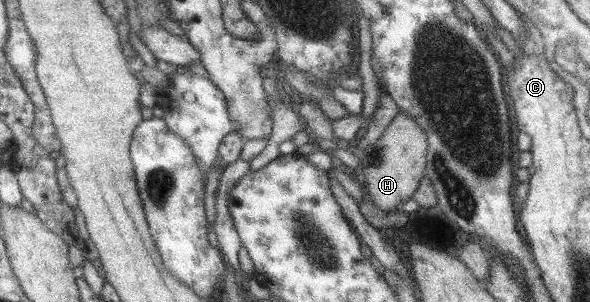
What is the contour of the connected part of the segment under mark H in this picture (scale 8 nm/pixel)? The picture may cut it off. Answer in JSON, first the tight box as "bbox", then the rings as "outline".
{"bbox":[350,112,428,211],"outline":[[[398,112],[387,126],[381,139],[365,151],[358,151],[355,146],[350,152],[358,157],[363,168],[356,170],[365,189],[367,200],[381,211],[402,211],[405,200],[411,198],[420,179],[426,175],[426,156],[428,137],[425,130],[411,114]]]}

